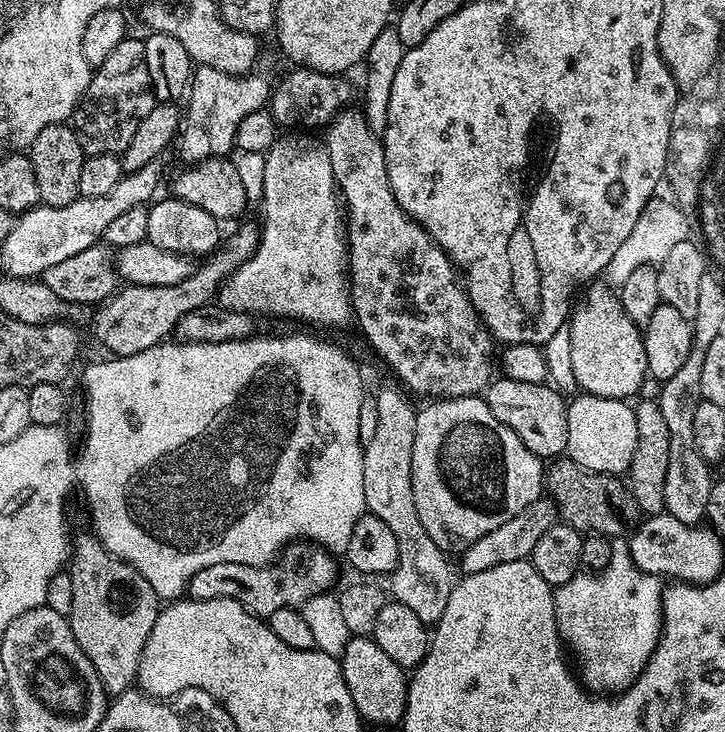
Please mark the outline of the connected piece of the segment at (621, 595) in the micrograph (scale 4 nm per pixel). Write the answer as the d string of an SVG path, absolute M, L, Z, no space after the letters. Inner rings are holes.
M622 562L620 566L610 566L610 572L612 574L606 574L606 578L598 582L596 579L586 580L578 574L578 582L566 582L554 592L554 614L561 641L569 653L582 650L582 654L574 654L574 664L584 687L596 694L619 694L638 679L654 654L664 627L665 585L661 577L646 578L646 572L638 574L638 567L630 574L630 570L624 570Z

